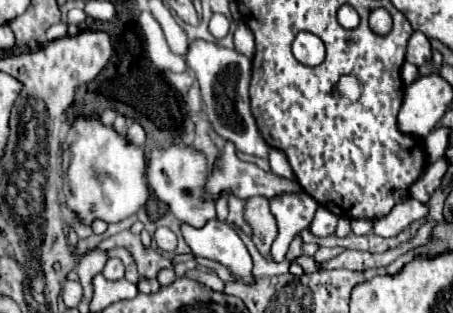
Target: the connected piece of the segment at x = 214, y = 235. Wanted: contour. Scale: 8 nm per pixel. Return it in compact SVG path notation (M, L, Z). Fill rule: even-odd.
M210 219L200 229L182 223L180 231L194 255L218 261L232 269L240 281L252 283L252 259L246 251L246 245L228 223Z

